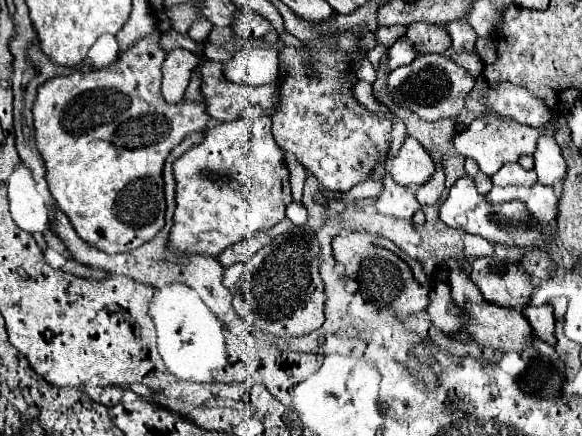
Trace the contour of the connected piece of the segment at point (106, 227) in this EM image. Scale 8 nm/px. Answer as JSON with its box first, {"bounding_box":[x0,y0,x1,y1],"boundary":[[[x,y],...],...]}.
{"bounding_box":[33,38,209,254],"boundary":[[[145,38],[123,52],[109,68],[57,76],[37,88],[37,100],[33,104],[35,144],[45,160],[49,190],[81,240],[105,254],[135,250],[163,228],[163,162],[187,134],[205,130],[209,124],[203,102],[167,104],[163,100],[159,90],[163,60],[165,52],[159,48],[157,40]]]}

